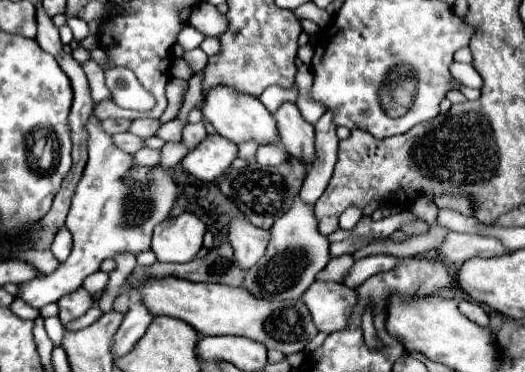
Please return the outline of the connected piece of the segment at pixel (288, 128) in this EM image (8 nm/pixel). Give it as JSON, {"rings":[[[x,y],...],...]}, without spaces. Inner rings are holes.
{"rings":[[[283,104],[275,112],[277,128],[279,128],[279,140],[283,148],[297,160],[301,160],[307,170],[311,170],[315,160],[315,134],[313,124],[305,122],[301,112],[295,104]]]}

